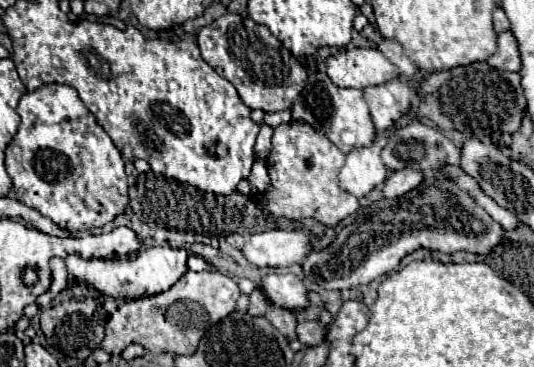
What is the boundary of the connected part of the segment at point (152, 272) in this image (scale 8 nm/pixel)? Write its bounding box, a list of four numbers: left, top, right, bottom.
[65,247,187,299]

